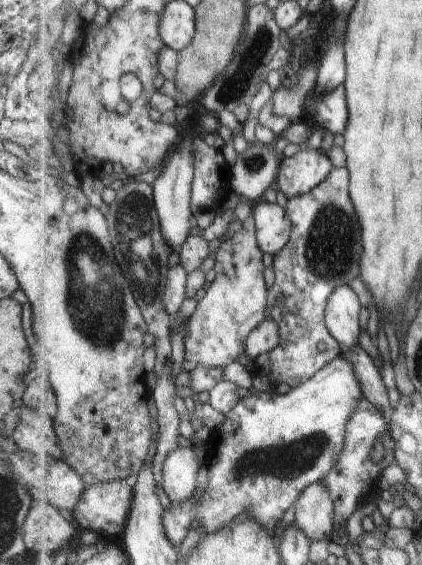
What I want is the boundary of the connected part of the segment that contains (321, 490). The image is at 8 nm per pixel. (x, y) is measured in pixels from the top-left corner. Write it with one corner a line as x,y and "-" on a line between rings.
322,481
311,485
297,504
297,526
314,541
333,540
336,534
336,504

